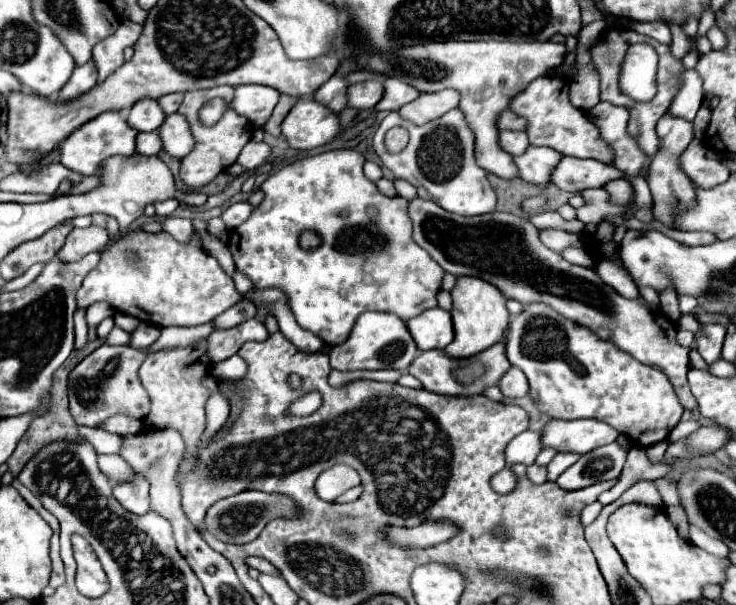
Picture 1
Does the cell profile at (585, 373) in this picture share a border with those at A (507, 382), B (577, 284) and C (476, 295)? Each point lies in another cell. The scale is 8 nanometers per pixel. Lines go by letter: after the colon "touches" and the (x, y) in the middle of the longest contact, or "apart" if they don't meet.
A: touches (525, 377)
B: touches (615, 346)
C: touches (506, 328)

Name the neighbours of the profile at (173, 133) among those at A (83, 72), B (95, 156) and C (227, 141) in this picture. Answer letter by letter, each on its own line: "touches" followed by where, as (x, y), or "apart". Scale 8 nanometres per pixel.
A: apart
B: apart
C: touches (190, 131)

